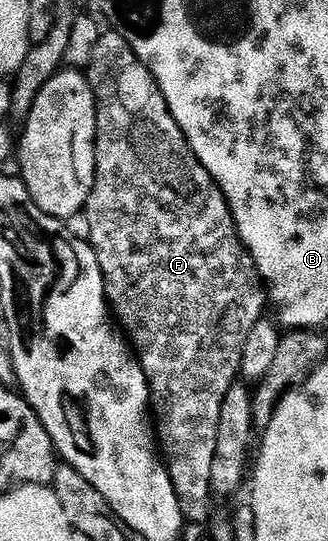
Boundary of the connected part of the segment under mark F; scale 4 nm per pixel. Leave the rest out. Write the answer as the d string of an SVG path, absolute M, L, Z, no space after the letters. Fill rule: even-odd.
M114 30L104 31L100 35L97 46L93 49L91 65L85 70L85 75L91 83L97 102L97 134L99 135L95 143L95 181L85 209L85 215L89 218L89 234L91 235L89 243L99 259L103 281L107 283L107 302L110 311L118 327L129 337L137 353L137 359L143 366L143 372L147 375L147 384L151 387L149 408L153 413L154 427L157 429L157 444L161 449L162 459L167 465L169 478L173 482L173 490L179 495L183 519L188 525L203 523L206 525L213 516L211 475L213 474L213 458L217 454L217 426L221 422L221 402L225 402L225 394L229 394L232 384L236 383L240 375L239 367L241 354L245 350L245 340L249 338L249 330L253 330L253 326L257 326L257 322L264 319L266 312L263 311L269 308L269 293L262 278L259 277L253 258L241 242L225 194L220 190L216 180L211 177L209 170L201 166L197 154L193 154L181 126L177 126L165 102L165 94L161 94L153 74L139 61L137 54L133 54L129 42L125 42L125 38L121 38L121 34L117 34Z

